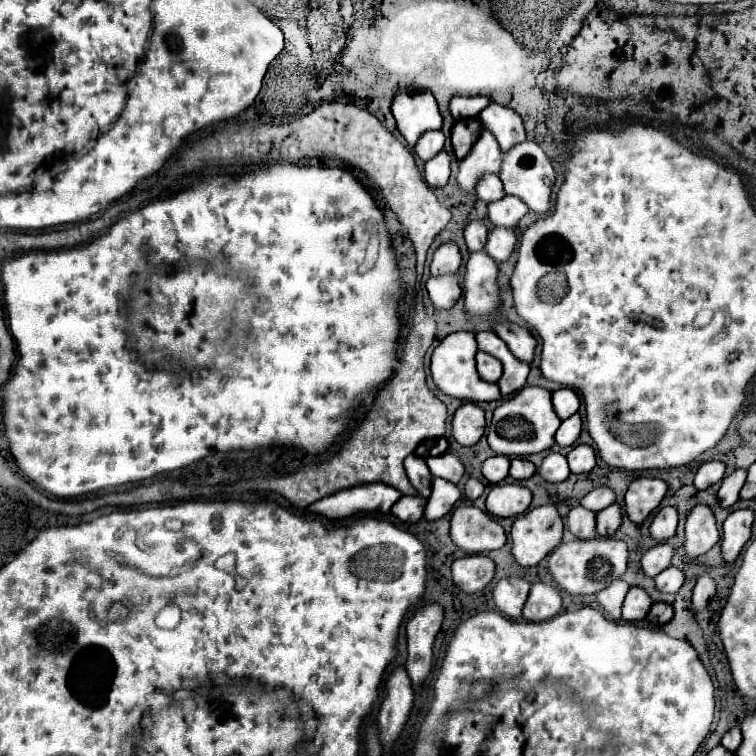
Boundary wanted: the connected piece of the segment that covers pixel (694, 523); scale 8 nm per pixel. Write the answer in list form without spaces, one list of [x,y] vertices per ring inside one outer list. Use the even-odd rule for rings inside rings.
[[[698,505],[686,519],[686,541],[684,551],[690,559],[696,559],[710,551],[720,539],[716,519],[710,507]]]

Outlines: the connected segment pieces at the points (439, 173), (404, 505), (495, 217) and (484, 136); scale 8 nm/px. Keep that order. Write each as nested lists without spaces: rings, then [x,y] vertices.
[[[446,151],[438,153],[434,159],[426,161],[424,165],[424,179],[430,187],[440,189],[448,183],[450,177],[450,157],[446,155]]]
[[[416,495],[416,497],[400,497],[398,505],[392,507],[392,513],[406,523],[416,523],[424,517],[424,507],[426,507],[426,499]]]
[[[506,195],[502,197],[502,201],[494,201],[488,205],[488,219],[494,227],[514,229],[526,213],[528,213],[528,205],[512,195]]]
[[[486,129],[480,133],[478,141],[474,143],[470,155],[460,161],[460,171],[458,171],[458,187],[464,193],[474,193],[478,181],[488,175],[488,173],[498,173],[502,167],[502,157],[504,153],[498,147],[498,141],[494,135],[490,135]]]

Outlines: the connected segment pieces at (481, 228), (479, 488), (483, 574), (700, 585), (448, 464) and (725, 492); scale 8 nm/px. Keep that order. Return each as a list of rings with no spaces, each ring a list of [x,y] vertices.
[[[472,221],[464,231],[464,239],[466,239],[466,245],[468,245],[470,253],[474,253],[478,249],[484,249],[486,239],[488,239],[486,225],[482,221]]]
[[[468,477],[466,483],[464,483],[464,495],[466,495],[470,501],[476,501],[482,493],[484,493],[484,485],[482,485],[478,479]]]
[[[466,555],[452,563],[452,579],[464,593],[482,591],[494,577],[494,561],[486,555]]]
[[[708,573],[698,577],[694,593],[692,593],[692,609],[694,609],[694,613],[706,609],[714,595],[716,595],[716,583],[714,583],[714,579]]]
[[[444,453],[440,457],[430,457],[426,459],[430,471],[434,477],[442,477],[442,479],[448,479],[452,483],[460,483],[462,477],[464,477],[464,465],[460,463],[460,459],[452,453]]]
[[[736,469],[732,475],[722,479],[722,485],[718,489],[718,499],[720,499],[722,507],[732,507],[740,499],[738,493],[740,493],[744,481],[746,481],[746,471],[744,469]]]

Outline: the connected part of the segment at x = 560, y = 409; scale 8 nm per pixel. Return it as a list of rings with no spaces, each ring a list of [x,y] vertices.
[[[558,389],[552,393],[552,403],[554,403],[554,409],[558,413],[558,417],[564,421],[568,419],[570,415],[574,415],[580,407],[580,399],[578,395],[572,391],[572,389]]]

